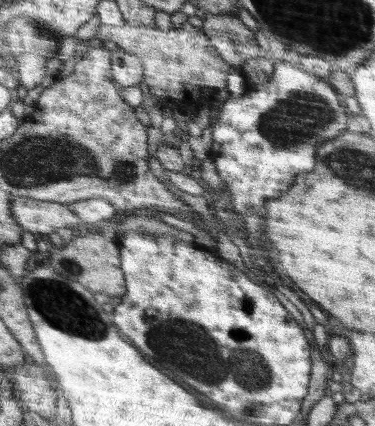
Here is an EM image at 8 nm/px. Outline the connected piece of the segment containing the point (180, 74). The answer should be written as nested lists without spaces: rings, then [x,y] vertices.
[[[188,22],[179,28],[174,27],[168,31],[155,25],[131,27],[127,24],[111,29],[101,23],[95,37],[103,40],[113,39],[119,48],[142,60],[145,68],[145,82],[158,101],[161,98],[163,100],[193,98],[191,104],[195,104],[199,100],[212,101],[216,97],[217,91],[227,88],[227,74],[238,70],[223,60],[216,51],[216,46],[208,39],[204,31],[200,32]]]

